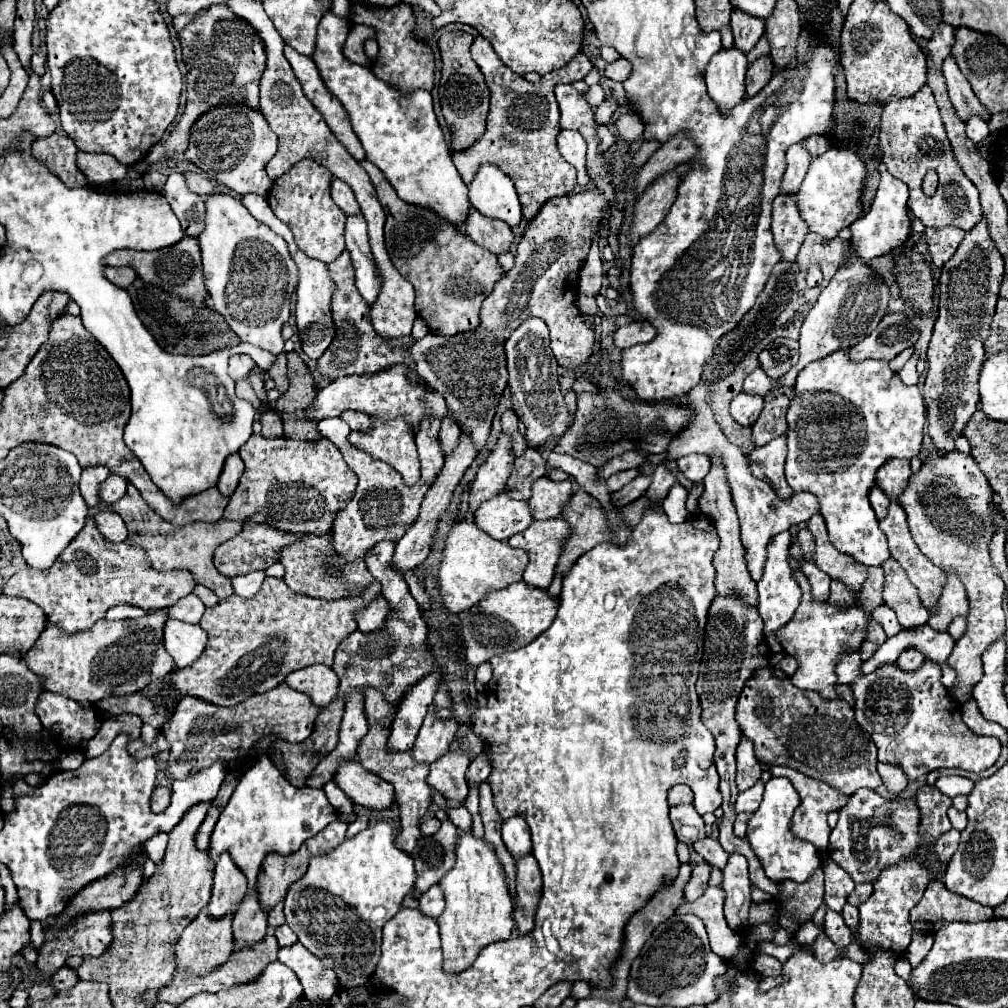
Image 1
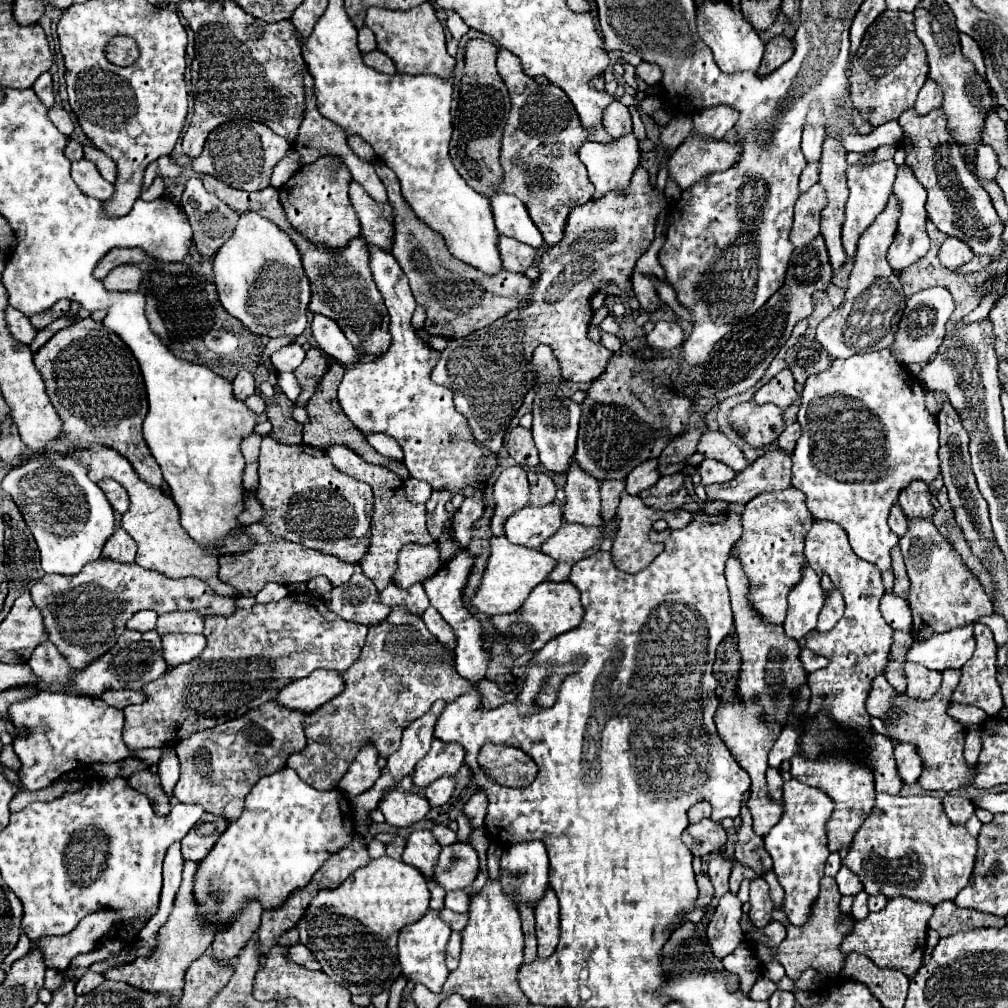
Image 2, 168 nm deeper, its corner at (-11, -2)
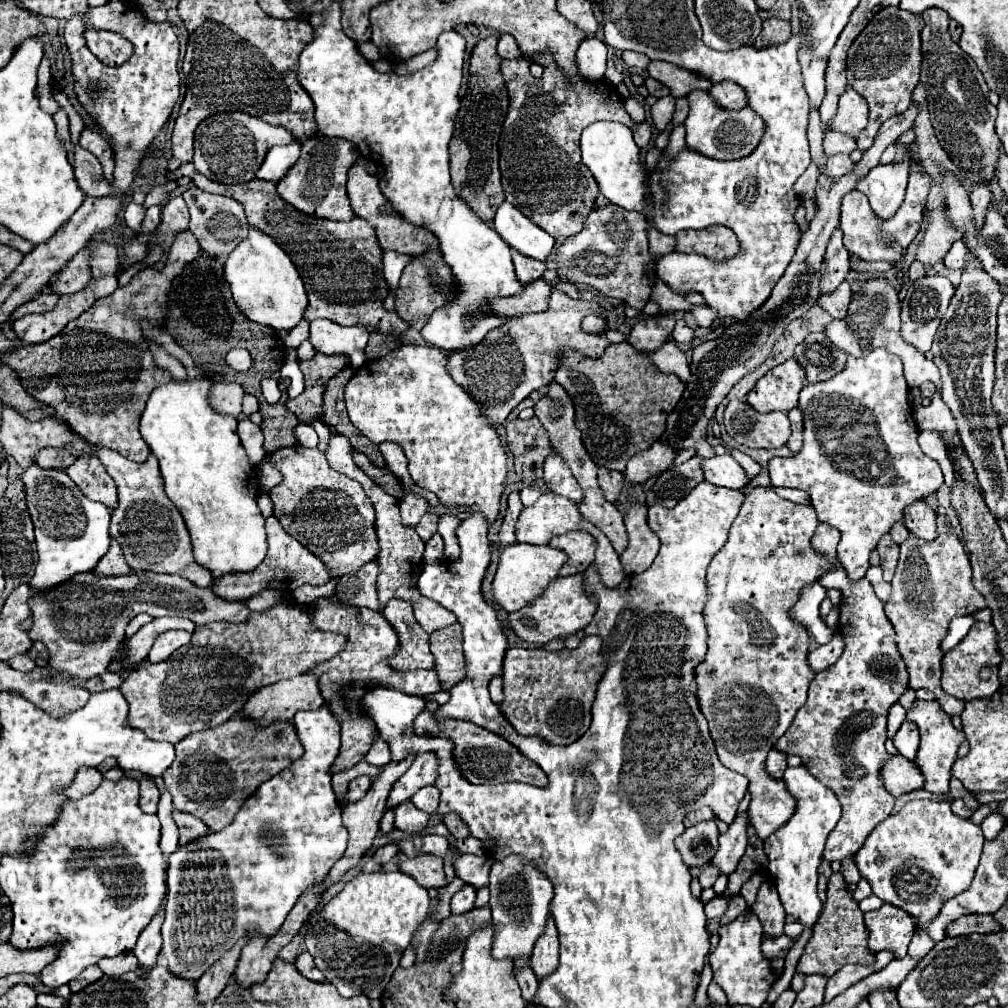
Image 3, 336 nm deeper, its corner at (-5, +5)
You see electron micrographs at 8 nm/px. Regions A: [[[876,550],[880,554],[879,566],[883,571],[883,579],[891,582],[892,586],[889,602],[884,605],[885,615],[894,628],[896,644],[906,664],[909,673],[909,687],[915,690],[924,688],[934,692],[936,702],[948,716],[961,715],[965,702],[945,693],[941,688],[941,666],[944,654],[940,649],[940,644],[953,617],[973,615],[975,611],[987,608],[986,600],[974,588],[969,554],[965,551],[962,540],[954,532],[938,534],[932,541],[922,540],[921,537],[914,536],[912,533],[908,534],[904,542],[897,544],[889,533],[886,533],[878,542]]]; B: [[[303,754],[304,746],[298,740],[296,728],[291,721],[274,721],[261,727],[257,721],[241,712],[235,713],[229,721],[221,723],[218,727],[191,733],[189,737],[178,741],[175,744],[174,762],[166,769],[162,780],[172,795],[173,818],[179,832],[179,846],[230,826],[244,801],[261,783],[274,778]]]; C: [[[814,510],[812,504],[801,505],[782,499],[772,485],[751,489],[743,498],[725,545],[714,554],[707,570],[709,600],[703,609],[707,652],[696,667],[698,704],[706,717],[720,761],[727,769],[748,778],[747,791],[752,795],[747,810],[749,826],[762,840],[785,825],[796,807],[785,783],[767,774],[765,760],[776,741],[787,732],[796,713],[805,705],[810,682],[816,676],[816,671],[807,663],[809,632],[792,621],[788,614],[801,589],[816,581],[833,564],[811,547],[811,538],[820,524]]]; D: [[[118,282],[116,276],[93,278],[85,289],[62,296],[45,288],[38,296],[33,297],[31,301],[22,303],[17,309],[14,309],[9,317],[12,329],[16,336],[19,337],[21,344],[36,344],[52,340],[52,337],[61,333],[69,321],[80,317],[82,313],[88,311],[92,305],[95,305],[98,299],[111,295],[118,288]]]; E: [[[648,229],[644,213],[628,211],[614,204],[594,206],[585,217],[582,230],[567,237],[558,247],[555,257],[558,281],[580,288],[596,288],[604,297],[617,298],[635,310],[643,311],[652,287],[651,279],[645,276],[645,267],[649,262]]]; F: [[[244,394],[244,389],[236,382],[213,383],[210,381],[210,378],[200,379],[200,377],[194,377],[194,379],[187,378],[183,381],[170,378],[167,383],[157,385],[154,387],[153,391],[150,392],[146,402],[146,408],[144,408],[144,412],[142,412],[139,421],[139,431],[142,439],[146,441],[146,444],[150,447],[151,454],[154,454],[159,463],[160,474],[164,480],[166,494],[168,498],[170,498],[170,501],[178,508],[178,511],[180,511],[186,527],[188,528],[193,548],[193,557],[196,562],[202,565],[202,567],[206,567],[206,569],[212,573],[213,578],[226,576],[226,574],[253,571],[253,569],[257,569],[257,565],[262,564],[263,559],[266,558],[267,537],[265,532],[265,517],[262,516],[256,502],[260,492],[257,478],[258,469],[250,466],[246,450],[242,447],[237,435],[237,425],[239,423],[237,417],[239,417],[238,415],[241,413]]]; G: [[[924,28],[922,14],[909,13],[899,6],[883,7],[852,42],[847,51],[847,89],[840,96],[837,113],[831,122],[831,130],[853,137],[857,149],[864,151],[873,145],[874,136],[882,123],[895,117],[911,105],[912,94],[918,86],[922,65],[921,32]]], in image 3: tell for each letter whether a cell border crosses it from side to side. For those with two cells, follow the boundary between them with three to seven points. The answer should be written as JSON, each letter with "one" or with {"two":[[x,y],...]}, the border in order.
{"A":{"two":[[899,544],[898,560],[891,581]]},"B":{"two":[[174,809],[189,812],[194,817],[196,816],[211,831]]},"C":"one","D":{"two":[[60,296],[56,304],[49,310],[40,313],[28,313],[10,321]]},"E":"one","F":{"two":[[213,383],[209,388],[209,403],[219,412],[236,417]]},"G":{"two":[[847,86],[849,85],[856,91],[868,107],[867,124],[855,139]]}}

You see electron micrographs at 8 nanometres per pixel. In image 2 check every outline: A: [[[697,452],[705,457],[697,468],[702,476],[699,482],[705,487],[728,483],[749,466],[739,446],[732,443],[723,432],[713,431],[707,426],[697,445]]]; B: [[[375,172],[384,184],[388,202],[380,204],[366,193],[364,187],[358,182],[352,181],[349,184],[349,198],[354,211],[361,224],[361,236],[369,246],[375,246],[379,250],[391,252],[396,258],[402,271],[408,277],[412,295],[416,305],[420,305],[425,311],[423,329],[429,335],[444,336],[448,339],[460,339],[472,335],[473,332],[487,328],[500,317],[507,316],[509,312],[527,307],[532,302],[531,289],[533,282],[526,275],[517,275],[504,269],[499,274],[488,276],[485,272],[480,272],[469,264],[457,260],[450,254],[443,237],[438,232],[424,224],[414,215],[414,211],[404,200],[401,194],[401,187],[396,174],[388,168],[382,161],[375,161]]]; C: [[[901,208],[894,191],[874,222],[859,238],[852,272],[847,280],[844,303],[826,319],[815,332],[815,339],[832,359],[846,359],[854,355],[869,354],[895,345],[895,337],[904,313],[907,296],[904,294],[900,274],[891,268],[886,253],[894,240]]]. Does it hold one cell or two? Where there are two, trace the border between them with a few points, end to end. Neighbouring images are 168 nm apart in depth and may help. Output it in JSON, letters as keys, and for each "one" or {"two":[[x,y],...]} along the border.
{"A":{"two":[[705,458],[708,457],[722,461],[736,473]]},"B":{"two":[[388,201],[394,212],[394,235],[391,251]]},"C":"one"}

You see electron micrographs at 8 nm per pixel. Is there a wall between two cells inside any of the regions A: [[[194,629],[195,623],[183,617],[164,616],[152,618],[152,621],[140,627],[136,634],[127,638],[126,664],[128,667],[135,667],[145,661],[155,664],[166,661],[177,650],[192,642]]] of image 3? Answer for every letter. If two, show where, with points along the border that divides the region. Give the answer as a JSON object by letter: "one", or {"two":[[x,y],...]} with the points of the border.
{"A":{"two":[[192,632],[182,629],[163,631],[151,644],[146,657],[147,660]]}}

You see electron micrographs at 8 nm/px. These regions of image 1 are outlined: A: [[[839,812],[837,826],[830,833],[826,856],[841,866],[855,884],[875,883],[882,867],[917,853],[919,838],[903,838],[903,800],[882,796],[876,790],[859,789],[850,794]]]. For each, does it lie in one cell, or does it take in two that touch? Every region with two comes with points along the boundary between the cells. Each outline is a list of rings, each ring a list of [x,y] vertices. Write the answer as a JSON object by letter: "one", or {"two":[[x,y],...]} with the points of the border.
{"A":"one"}

